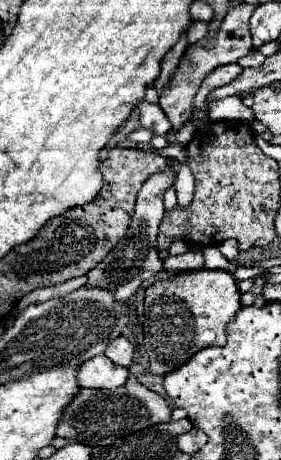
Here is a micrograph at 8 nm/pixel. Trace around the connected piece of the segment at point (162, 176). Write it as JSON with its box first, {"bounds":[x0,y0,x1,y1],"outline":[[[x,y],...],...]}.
{"bounds":[88,164,174,302],"outline":[[[168,164],[164,170],[152,174],[140,188],[136,196],[136,208],[128,226],[128,234],[110,250],[110,254],[88,272],[88,286],[114,286],[114,296],[120,302],[126,302],[134,296],[134,292],[140,288],[140,284],[154,274],[158,274],[164,268],[164,262],[160,260],[160,252],[156,248],[158,240],[158,228],[164,216],[164,192],[174,184],[174,170]]]}

